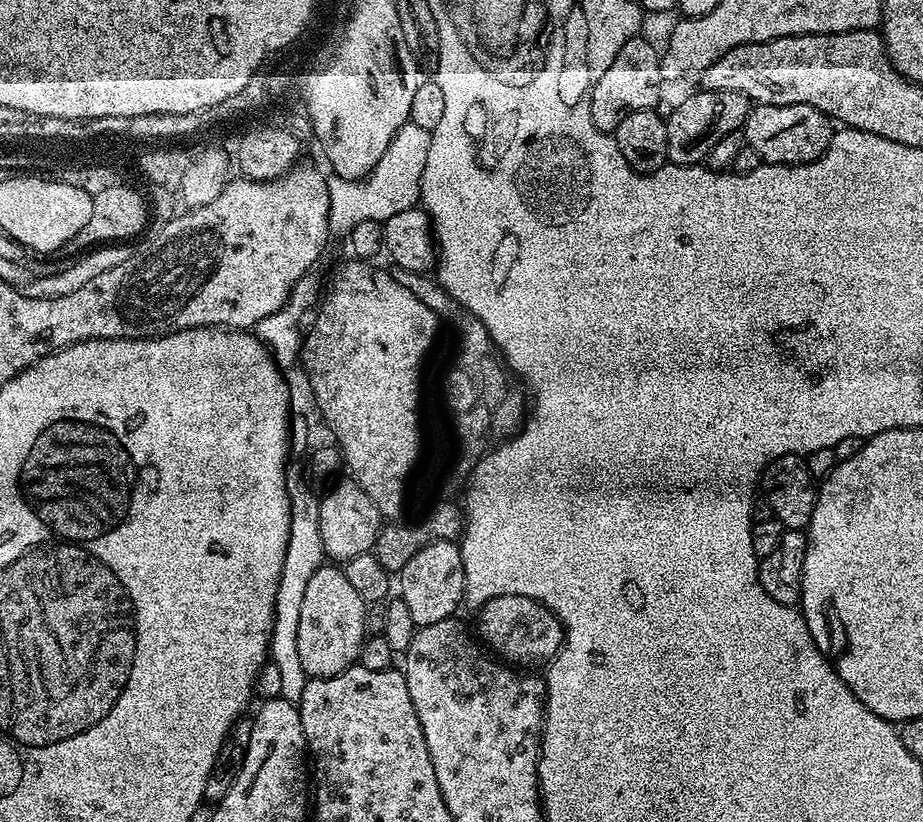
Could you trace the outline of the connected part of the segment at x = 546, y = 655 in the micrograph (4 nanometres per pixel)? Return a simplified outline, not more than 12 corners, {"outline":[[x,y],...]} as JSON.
{"outline":[[534,598],[479,605],[479,639],[497,657],[551,661],[564,628]]}

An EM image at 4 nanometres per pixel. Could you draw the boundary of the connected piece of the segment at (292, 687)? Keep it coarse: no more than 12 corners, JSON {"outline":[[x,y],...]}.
{"outline":[[290,550],[282,562],[270,664],[283,699],[299,702],[302,598],[323,551]]}

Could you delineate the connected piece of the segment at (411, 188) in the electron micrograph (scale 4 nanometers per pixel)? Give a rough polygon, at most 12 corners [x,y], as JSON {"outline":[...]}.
{"outline":[[403,124],[362,180],[328,180],[333,237],[417,207],[432,133]]}

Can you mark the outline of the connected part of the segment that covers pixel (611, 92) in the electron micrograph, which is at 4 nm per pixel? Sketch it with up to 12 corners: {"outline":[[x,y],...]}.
{"outline":[[632,36],[592,87],[594,126],[655,109],[661,53]]}

